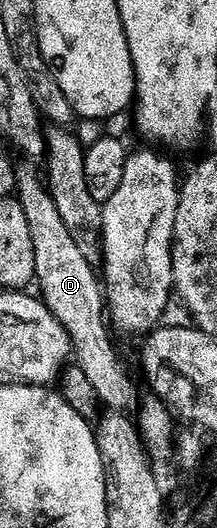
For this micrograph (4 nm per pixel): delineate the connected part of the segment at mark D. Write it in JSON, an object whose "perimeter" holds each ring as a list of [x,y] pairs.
{"perimeter":[[[20,165],[16,172],[16,191],[19,203],[25,208],[25,218],[29,220],[30,235],[33,236],[35,282],[39,286],[42,302],[71,337],[74,359],[85,376],[89,376],[100,403],[110,410],[134,411],[140,405],[141,396],[137,394],[135,382],[111,339],[113,330],[105,313],[105,290],[100,275],[96,267],[85,260],[73,236],[69,236],[69,228],[65,228],[65,220],[61,220],[57,204],[53,204],[44,175],[31,167],[34,165],[23,165],[27,166]]]}

